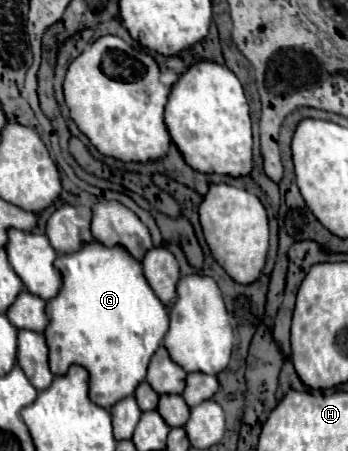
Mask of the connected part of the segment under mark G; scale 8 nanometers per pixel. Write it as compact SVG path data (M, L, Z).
M92 240L68 256L58 256L54 266L62 276L62 288L56 298L48 300L48 328L44 330L44 338L48 344L50 372L54 376L62 376L72 364L84 366L90 376L90 400L102 408L110 408L118 400L132 396L136 386L144 382L148 362L168 330L168 312L148 286L142 274L142 264L120 246L108 248Z

